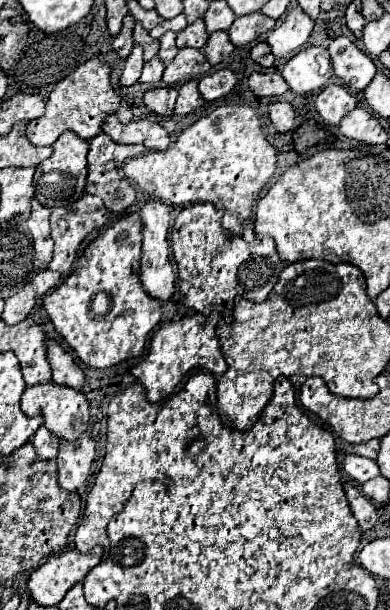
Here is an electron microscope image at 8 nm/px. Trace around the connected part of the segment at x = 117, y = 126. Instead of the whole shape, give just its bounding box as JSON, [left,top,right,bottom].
[103,115,169,151]

